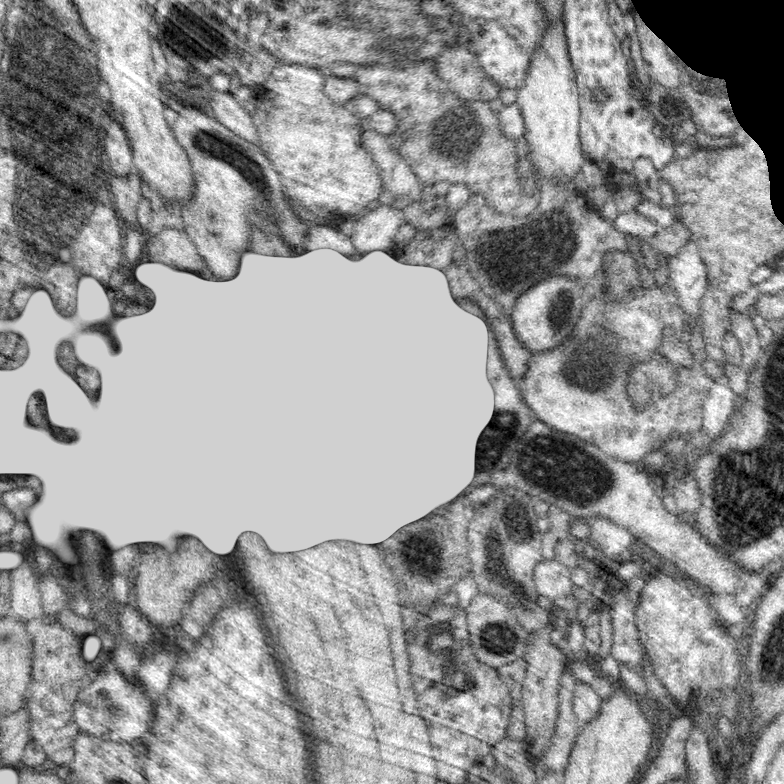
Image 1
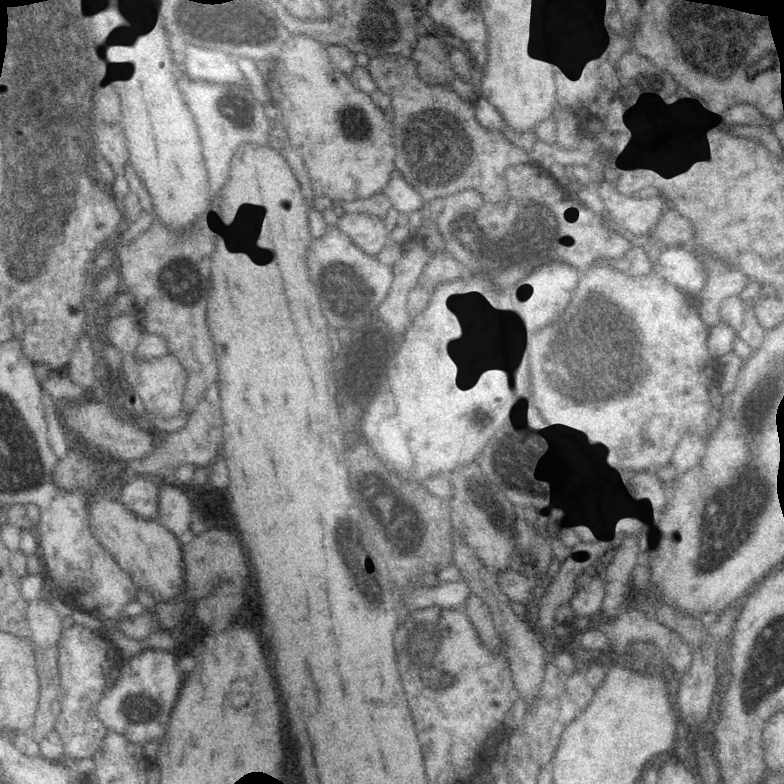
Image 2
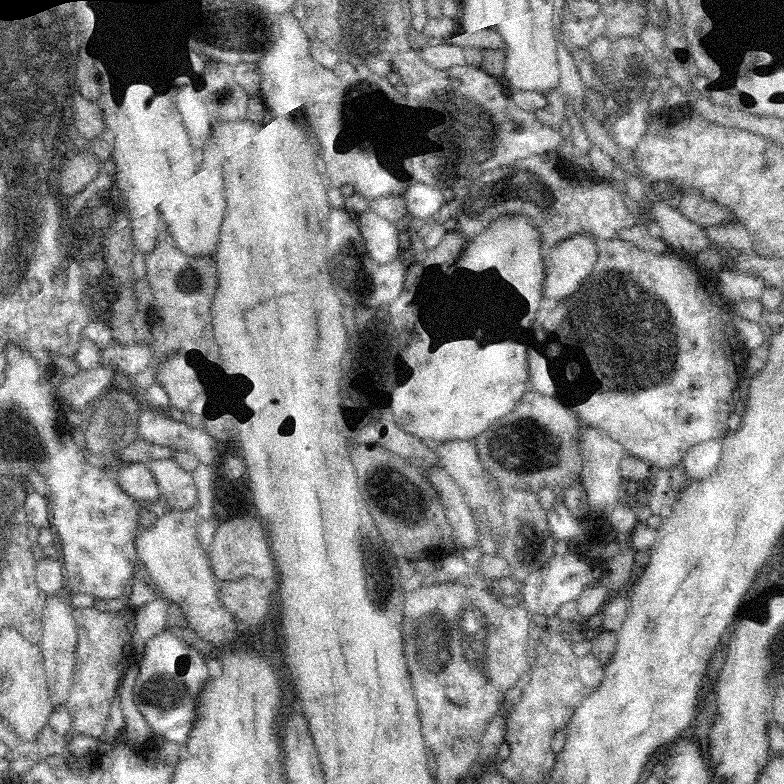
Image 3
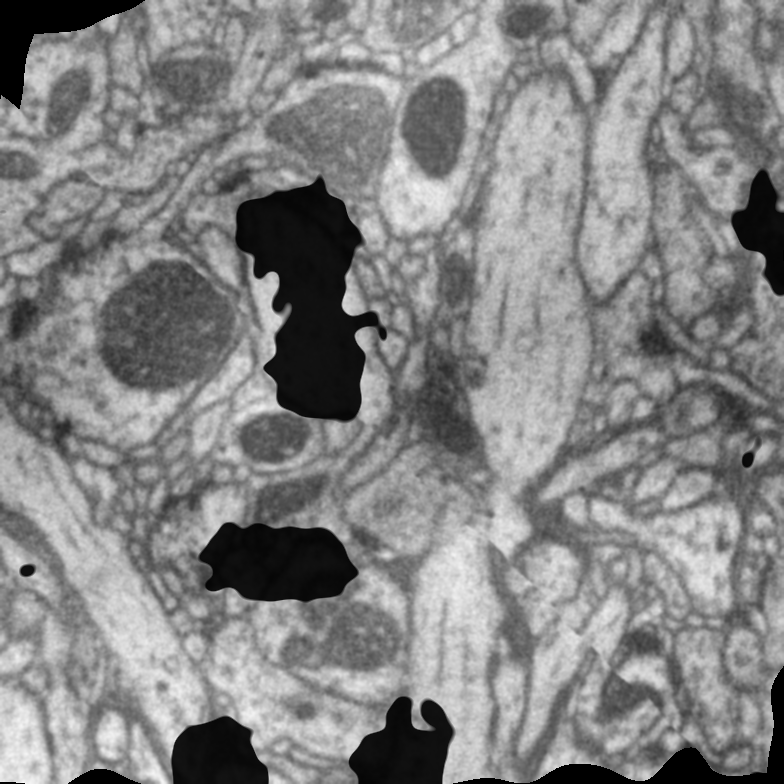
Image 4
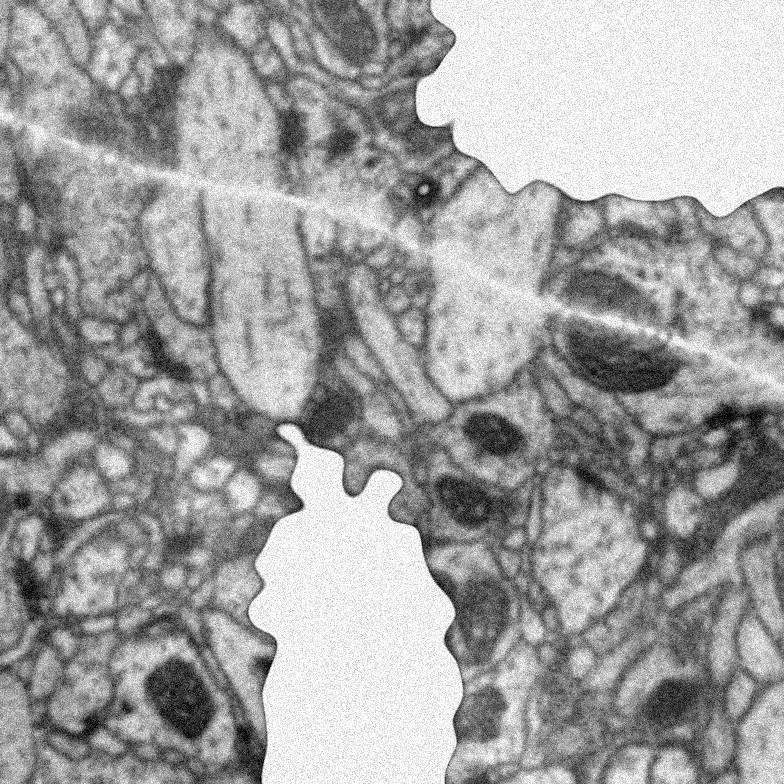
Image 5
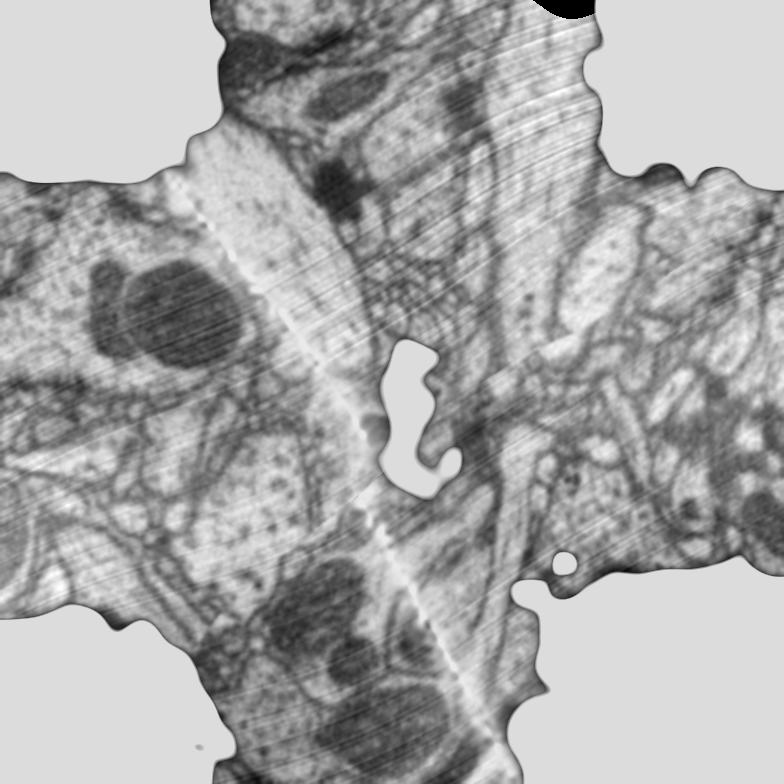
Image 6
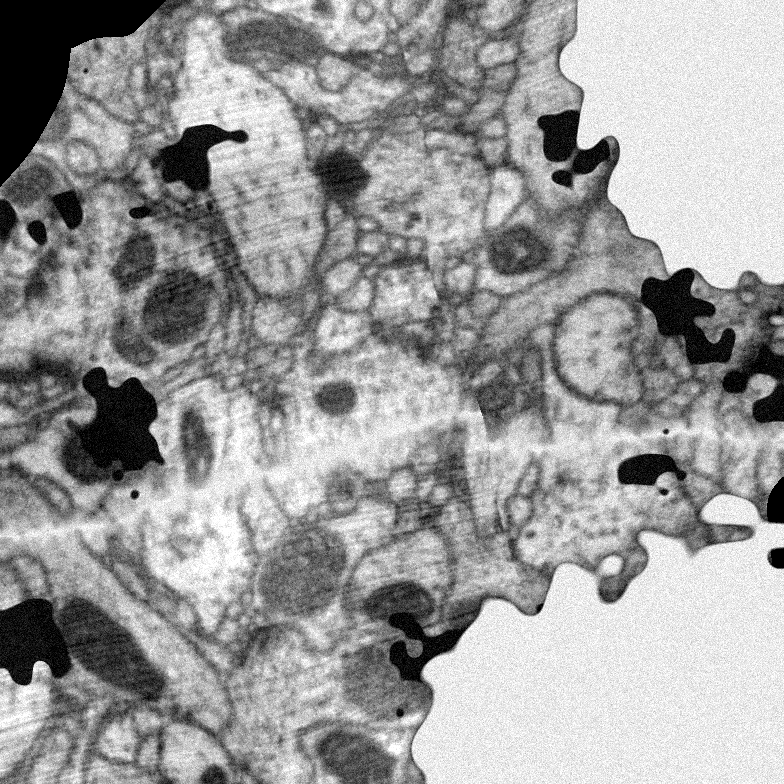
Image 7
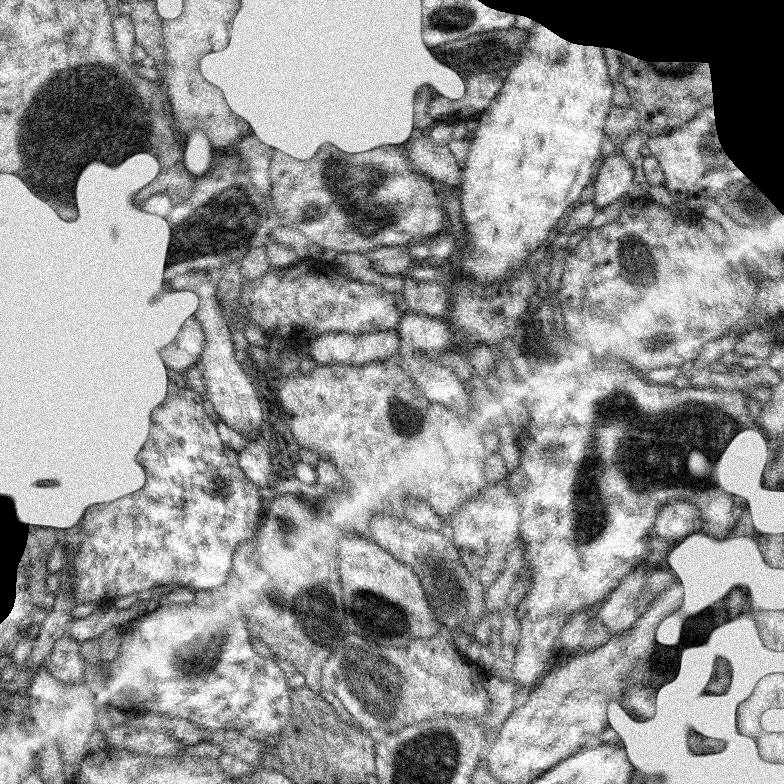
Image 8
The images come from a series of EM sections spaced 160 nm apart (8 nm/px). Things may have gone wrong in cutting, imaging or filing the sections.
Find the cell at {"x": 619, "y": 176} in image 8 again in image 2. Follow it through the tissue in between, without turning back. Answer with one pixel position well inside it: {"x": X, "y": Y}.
{"x": 542, "y": 297}

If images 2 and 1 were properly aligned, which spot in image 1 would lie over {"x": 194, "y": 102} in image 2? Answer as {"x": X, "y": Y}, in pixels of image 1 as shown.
{"x": 186, "y": 124}

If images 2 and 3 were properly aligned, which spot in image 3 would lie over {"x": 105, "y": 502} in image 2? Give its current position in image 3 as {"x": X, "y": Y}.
{"x": 118, "y": 494}

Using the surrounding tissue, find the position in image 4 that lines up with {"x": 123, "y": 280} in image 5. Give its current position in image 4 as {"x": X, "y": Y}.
{"x": 668, "y": 280}

